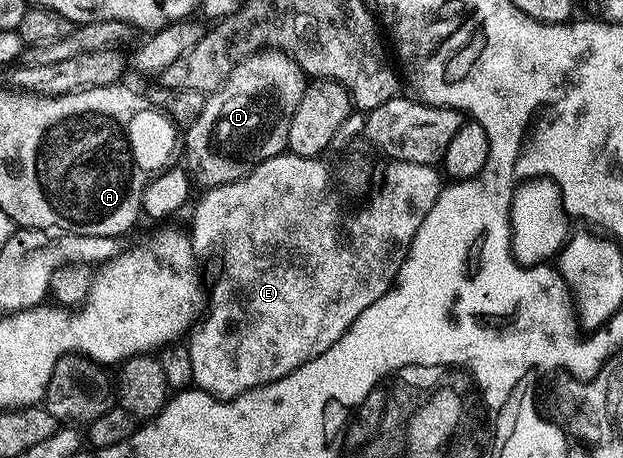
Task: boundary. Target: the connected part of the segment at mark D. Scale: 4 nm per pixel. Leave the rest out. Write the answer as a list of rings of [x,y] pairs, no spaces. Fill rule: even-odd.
[[[261,51],[248,57],[230,71],[224,84],[214,93],[207,94],[202,115],[198,115],[195,123],[187,126],[182,137],[182,153],[188,160],[186,172],[193,182],[204,185],[205,190],[213,189],[226,183],[234,183],[247,177],[248,172],[258,163],[270,159],[274,155],[285,152],[290,131],[290,119],[302,103],[302,95],[306,88],[306,75],[286,53],[279,51]]]

